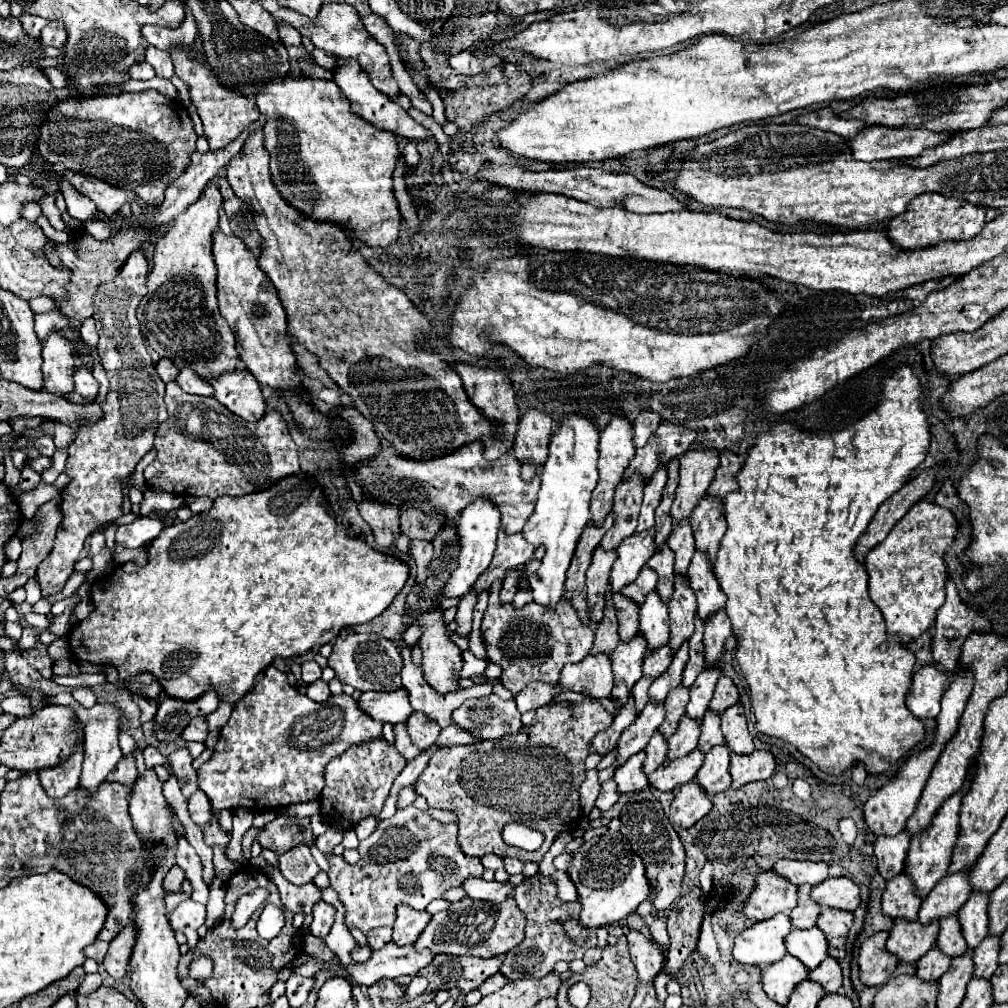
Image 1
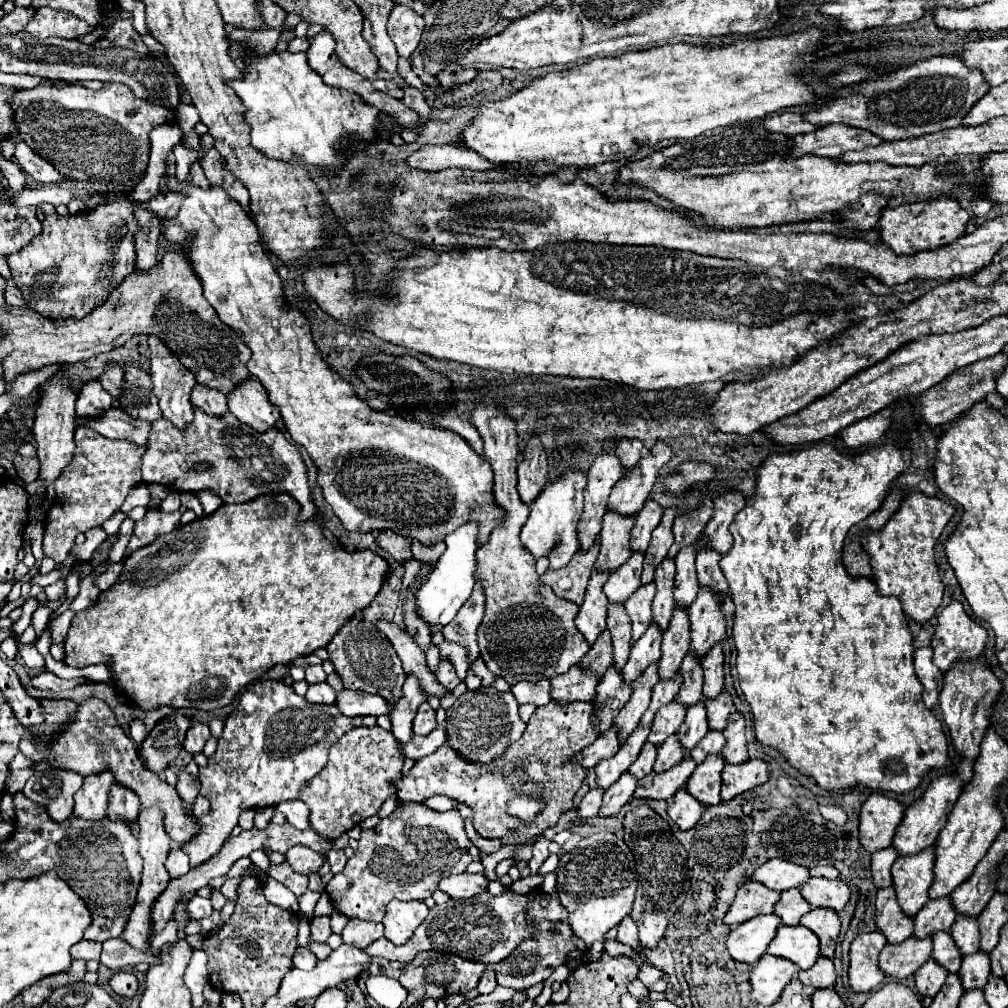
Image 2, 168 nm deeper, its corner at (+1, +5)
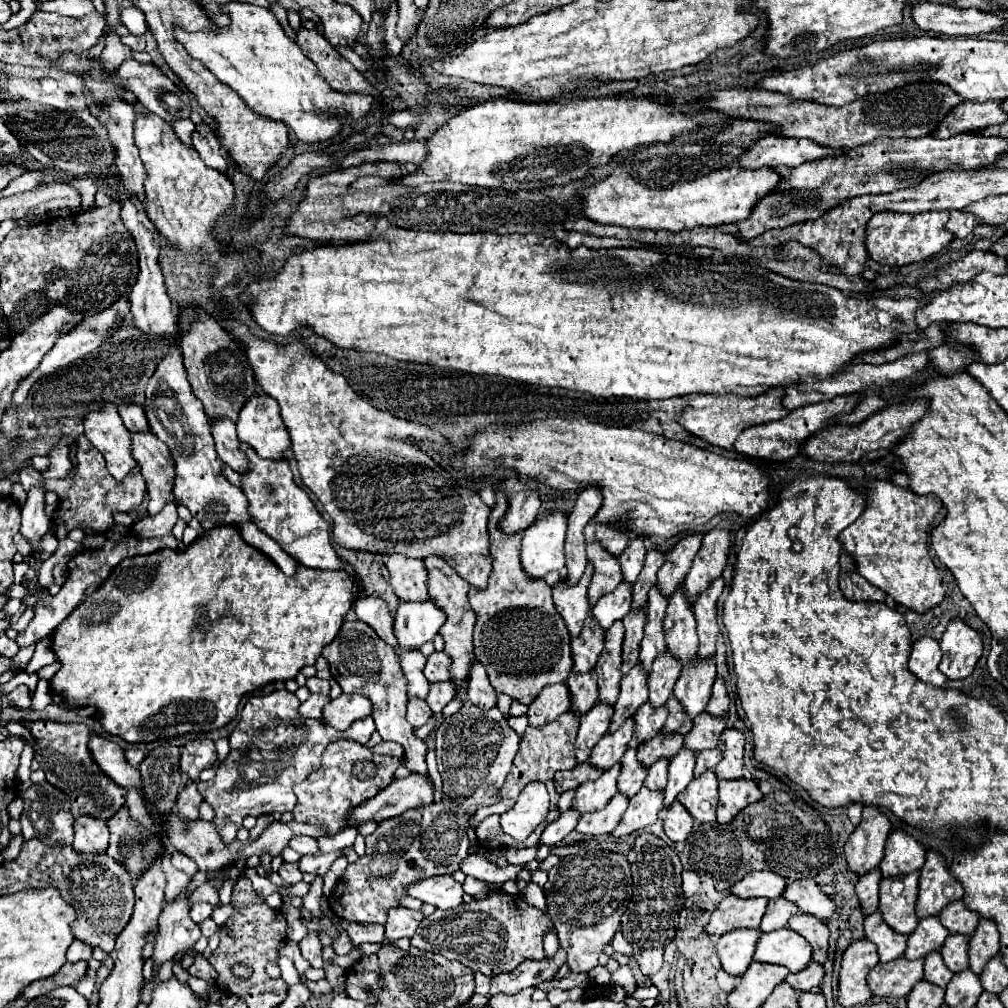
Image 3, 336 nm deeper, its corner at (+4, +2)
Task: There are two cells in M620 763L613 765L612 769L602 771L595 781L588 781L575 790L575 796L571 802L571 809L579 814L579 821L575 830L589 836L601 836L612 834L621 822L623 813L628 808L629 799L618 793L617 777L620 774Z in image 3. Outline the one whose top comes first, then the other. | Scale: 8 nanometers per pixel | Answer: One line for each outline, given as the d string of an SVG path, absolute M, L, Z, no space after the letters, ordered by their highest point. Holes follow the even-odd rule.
M620 763L613 765L612 769L602 771L595 781L588 781L578 786L571 802L571 809L574 809L579 816L605 809L613 796L618 794L617 777L620 768Z
M621 793L615 794L612 801L605 806L605 809L579 816L575 830L581 832L581 834L594 837L602 834L612 834L611 832L621 822L621 817L627 810L628 803L629 799L626 796L622 796Z

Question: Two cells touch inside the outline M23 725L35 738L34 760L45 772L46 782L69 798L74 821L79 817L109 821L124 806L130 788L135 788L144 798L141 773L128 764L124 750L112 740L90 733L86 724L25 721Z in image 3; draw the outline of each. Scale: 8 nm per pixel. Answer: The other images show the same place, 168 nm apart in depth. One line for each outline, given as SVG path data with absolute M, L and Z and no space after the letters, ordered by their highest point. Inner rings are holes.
M53 721L23 722L35 738L35 759L45 772L46 782L66 794L70 800L70 813L74 821L79 817L109 821L125 804L128 789L117 785L97 766L89 748L90 730L83 723Z
M90 733L89 748L97 766L104 774L121 787L135 788L144 798L141 773L138 768L128 764L128 759L125 758L124 750L120 746L108 738Z

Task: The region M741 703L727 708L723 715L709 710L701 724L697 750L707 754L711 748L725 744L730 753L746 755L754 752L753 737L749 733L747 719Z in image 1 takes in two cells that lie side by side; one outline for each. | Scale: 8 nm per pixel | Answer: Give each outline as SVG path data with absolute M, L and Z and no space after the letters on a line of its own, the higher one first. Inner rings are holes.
M741 703L727 708L721 715L721 730L724 736L724 744L730 753L746 755L754 752L753 737L749 733L747 719Z
M709 710L705 713L701 724L701 735L697 744L697 750L707 754L711 748L724 744L724 736L721 730L721 715Z

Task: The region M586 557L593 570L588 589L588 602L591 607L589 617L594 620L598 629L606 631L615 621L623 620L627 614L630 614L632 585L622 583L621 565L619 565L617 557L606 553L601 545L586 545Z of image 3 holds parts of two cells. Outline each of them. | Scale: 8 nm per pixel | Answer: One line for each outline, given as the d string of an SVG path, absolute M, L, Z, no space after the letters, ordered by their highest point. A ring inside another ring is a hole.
M586 545L586 557L593 570L588 589L588 602L592 608L600 598L622 583L622 573L617 557L606 553L601 545Z
M621 583L593 605L589 617L594 620L598 629L606 631L615 621L623 620L627 614L630 614L631 601L632 585Z

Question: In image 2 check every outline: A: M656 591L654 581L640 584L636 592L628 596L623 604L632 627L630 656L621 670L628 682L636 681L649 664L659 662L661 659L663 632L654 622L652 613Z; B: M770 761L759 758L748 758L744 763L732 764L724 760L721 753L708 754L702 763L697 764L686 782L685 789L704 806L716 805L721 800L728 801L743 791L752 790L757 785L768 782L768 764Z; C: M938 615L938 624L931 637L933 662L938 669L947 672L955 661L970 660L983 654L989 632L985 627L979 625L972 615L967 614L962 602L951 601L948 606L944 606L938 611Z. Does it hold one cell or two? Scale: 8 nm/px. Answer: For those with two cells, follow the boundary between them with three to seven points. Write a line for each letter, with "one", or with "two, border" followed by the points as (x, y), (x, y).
A: two, border (653, 620), (644, 632), (632, 643)
B: two, border (726, 762), (720, 773), (721, 785), (719, 794), (721, 799)
C: one

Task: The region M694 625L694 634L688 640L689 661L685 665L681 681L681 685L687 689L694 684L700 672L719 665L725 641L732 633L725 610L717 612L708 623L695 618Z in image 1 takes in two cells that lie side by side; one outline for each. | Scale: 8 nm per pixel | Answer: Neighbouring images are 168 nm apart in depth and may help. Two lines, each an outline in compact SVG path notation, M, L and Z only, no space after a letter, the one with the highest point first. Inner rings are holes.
M725 610L717 612L705 623L704 629L704 669L719 665L725 641L732 633L732 626Z
M695 618L694 625L694 634L688 640L689 661L685 665L681 681L681 685L687 689L694 684L696 676L699 676L705 666L703 644L705 623L702 623L700 618Z

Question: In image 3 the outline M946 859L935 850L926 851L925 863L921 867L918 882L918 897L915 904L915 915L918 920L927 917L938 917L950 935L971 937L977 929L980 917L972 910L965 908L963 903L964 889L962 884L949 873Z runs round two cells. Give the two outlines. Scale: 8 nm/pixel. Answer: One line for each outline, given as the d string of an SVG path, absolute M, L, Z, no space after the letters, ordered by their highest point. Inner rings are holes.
M935 850L926 851L918 882L918 897L915 915L918 920L938 917L941 910L964 896L962 884L949 873L946 859Z
M963 899L945 906L944 910L938 914L938 918L950 935L964 934L969 937L974 934L980 920L977 913L965 908Z

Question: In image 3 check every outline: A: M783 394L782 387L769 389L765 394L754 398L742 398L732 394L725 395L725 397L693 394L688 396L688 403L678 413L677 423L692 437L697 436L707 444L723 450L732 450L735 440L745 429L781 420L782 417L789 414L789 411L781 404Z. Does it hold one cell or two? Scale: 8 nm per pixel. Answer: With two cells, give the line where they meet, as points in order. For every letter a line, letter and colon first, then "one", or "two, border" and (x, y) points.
A: one

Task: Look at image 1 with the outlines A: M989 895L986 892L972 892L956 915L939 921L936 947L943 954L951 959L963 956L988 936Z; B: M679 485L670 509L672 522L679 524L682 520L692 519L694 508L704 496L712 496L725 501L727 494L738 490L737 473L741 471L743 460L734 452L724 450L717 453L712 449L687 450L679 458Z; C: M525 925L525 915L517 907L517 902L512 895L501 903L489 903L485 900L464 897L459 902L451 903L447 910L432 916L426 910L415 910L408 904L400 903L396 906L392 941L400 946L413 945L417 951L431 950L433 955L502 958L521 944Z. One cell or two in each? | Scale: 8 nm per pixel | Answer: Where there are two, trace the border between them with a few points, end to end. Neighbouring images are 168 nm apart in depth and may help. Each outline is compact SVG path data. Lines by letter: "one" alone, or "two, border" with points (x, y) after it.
A: two, border (956, 914), (960, 926), (960, 934), (968, 948)
B: two, border (719, 453), (719, 461), (713, 472), (712, 481), (706, 491), (707, 494)
C: two, border (432, 916), (422, 930), (413, 944)

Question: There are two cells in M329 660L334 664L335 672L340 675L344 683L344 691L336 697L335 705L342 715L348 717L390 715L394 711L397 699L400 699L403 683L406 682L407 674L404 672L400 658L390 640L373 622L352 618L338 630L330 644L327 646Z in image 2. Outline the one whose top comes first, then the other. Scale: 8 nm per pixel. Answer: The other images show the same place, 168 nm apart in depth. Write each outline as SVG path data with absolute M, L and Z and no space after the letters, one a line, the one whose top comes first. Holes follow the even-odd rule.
M352 616L330 641L327 651L335 672L342 678L344 688L380 695L392 704L400 699L407 674L394 646L373 622L354 619Z
M346 688L337 695L335 705L342 715L348 717L376 716L377 718L381 715L389 716L395 707L395 704L380 695Z

